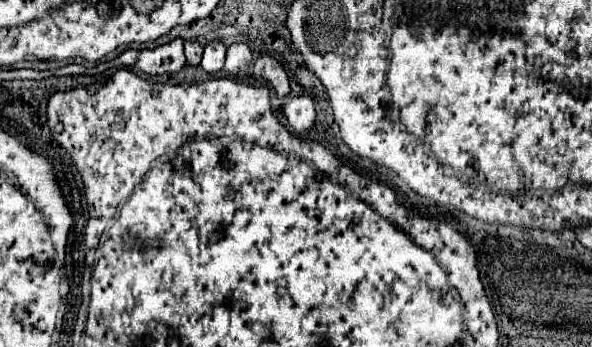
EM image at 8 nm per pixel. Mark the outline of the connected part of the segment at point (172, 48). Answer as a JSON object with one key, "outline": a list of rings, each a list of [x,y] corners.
{"outline":[[[175,39],[167,45],[161,45],[157,49],[127,49],[119,57],[109,62],[108,68],[131,67],[139,69],[147,75],[165,75],[165,73],[177,73],[185,67],[185,51],[183,51],[183,39]]]}

